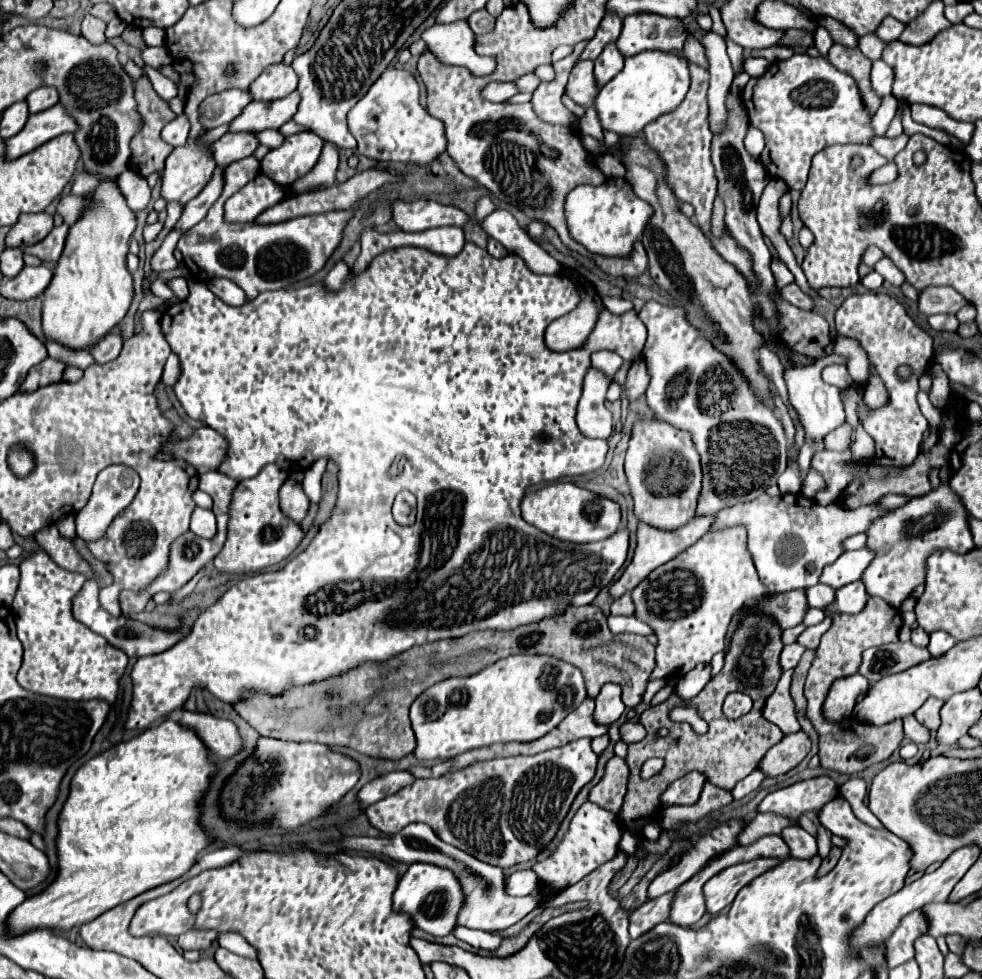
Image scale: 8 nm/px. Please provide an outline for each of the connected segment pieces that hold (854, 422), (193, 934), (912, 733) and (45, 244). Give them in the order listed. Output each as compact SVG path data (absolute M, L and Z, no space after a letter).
M850 384L846 390L844 390L844 396L842 396L842 402L844 402L844 410L846 410L846 421L854 428L858 426L858 404L860 400L864 398L864 386L860 384Z
M188 930L178 938L182 950L202 950L208 948L217 939L218 933L214 930Z
M906 716L906 718L904 718L904 734L906 734L912 742L916 742L916 744L926 744L926 742L930 740L928 728L920 726L914 716Z
M55 214L54 226L56 226L56 228L54 228L42 242L24 248L24 252L38 256L42 262L58 262L58 258L60 258L60 254L62 254L62 250L64 250L66 234L68 234L68 230L70 230L70 226L66 226L66 224L59 226L62 223L62 217Z

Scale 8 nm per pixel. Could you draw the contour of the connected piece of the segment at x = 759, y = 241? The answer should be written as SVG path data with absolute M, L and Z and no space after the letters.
M730 90L728 94L728 124L726 124L726 130L718 136L714 136L712 140L712 164L716 168L716 178L718 178L718 194L722 196L724 204L726 204L726 226L730 230L730 234L736 238L736 242L746 248L750 254L752 254L752 260L754 260L754 272L760 280L760 288L758 288L758 302L762 306L762 312L764 316L768 318L772 330L774 330L774 340L784 346L778 338L778 318L776 318L776 310L772 306L772 298L770 294L776 292L776 286L774 286L774 276L772 276L772 270L770 270L770 260L772 260L772 254L764 242L764 236L762 236L762 230L758 226L758 220L756 220L756 208L758 208L758 200L762 196L762 190L766 188L766 184L770 182L770 174L768 170L762 166L760 160L752 158L742 140L746 136L746 130L748 130L748 114L746 114L746 108L744 108L744 102L740 100L740 92L736 90Z

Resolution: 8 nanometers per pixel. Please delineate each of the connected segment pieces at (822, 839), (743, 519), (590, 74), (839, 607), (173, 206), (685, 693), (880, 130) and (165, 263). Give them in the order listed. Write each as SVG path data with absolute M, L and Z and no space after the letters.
M818 826L817 830L817 846L818 846L818 854L821 856L821 858L826 858L828 856L831 848L832 848L832 843L831 843L831 838L832 834L824 828L824 826Z
M762 494L752 502L742 502L716 514L712 530L746 526L748 528L748 550L754 558L754 566L760 574L762 584L770 594L788 592L796 588L810 588L820 582L820 572L832 564L844 552L844 540L866 532L868 526L880 516L888 514L878 502L860 506L856 510L842 510L834 504L822 506L814 500L796 496L768 496Z
M584 60L572 68L566 92L576 104L580 104L584 108L594 104L594 98L600 92L600 88L596 88L596 80L594 80L594 62Z
M856 580L852 584L846 584L842 588L836 590L836 600L832 606L828 606L826 616L834 616L834 614L858 614L864 604L868 602L868 592L862 580Z
M170 202L170 204L168 204L168 218L166 218L166 226L164 226L160 238L164 238L164 236L176 226L176 222L178 222L180 216L182 216L182 210L184 210L184 206L178 204L178 202Z
M700 664L700 666L696 666L696 668L694 668L692 672L688 672L684 678L680 678L680 682L678 682L678 686L676 686L676 692L678 692L684 700L694 698L694 696L706 686L706 682L710 680L710 670L712 670L710 664Z
M884 96L882 98L882 106L872 116L872 128L876 130L876 136L884 136L884 132L888 130L888 124L896 116L896 108L898 106L896 106L896 98L894 96Z
M172 230L168 236L166 236L166 240L164 240L164 244L158 248L158 252L152 256L152 270L154 272L166 272L166 270L174 270L174 268L178 268L178 262L176 262L176 258L174 258L174 248L176 248L176 242L180 240L180 236L182 236L182 230Z

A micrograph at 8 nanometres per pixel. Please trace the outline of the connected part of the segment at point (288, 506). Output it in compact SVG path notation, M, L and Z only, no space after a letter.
M296 472L280 488L280 508L294 522L302 522L310 508L310 500L302 490L302 480L304 480L304 472Z

